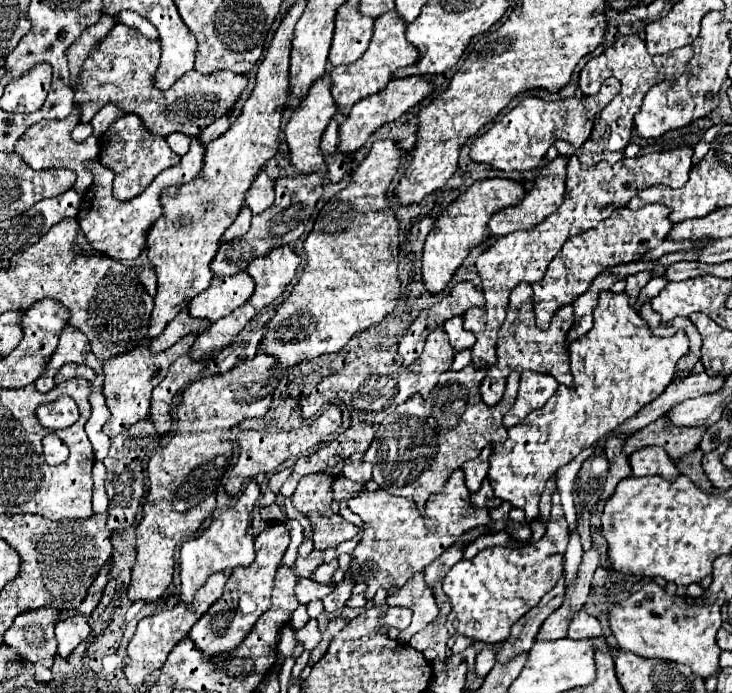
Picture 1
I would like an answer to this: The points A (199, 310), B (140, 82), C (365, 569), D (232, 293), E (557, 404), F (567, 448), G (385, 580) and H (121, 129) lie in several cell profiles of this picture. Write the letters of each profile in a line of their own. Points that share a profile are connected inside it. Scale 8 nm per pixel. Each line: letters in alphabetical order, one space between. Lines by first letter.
A D
B
C G
E F
H

